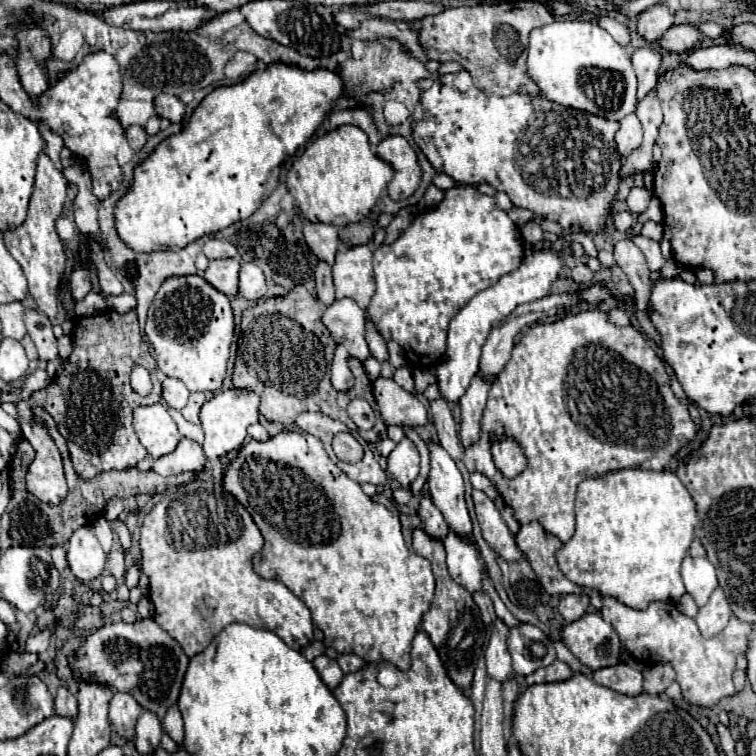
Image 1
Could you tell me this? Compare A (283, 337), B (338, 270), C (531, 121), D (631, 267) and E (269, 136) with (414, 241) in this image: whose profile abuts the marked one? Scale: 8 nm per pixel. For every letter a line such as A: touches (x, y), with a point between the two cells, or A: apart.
A: apart
B: touches (374, 279)
C: touches (466, 185)
D: apart
E: apart

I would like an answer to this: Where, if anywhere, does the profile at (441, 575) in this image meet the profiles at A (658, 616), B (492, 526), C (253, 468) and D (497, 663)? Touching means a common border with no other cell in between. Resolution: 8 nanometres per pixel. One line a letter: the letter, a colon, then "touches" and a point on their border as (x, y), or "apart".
A: apart
B: apart
C: touches (434, 584)
D: touches (483, 648)

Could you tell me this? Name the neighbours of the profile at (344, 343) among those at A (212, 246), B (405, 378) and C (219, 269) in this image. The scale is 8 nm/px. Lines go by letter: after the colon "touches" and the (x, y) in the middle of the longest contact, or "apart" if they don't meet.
A: apart
B: apart
C: apart

